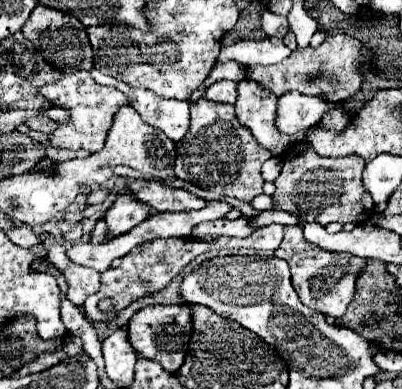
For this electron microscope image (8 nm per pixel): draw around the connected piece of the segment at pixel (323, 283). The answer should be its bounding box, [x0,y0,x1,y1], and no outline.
[275,226,367,318]

